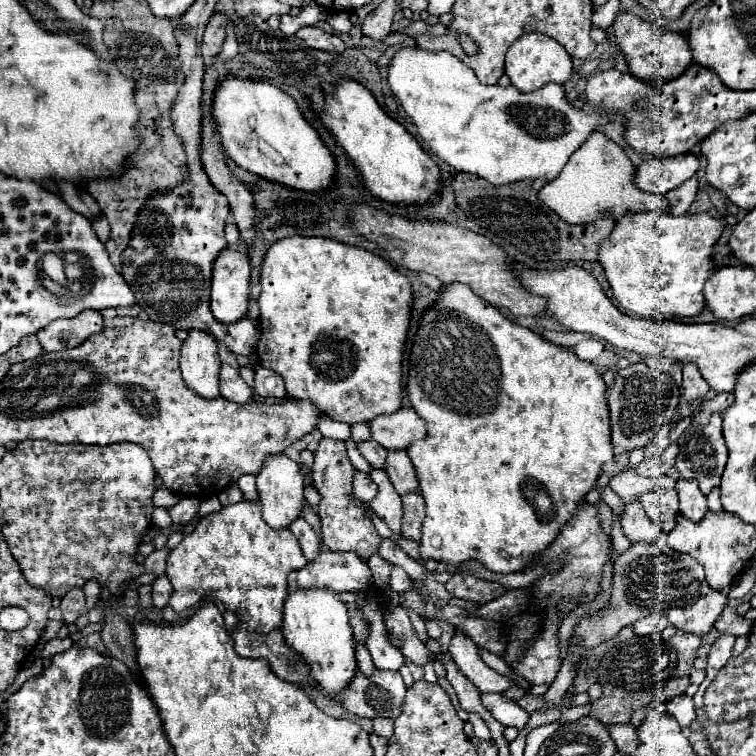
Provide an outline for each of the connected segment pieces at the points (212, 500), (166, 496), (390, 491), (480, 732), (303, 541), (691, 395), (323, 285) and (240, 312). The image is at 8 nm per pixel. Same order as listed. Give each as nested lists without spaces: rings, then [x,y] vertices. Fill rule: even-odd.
[[[208,497],[208,499],[204,499],[204,501],[200,503],[198,517],[202,519],[202,517],[206,517],[206,515],[210,515],[210,513],[218,513],[220,509],[222,509],[222,505],[218,503],[218,497]]]
[[[158,489],[154,493],[154,507],[162,507],[162,509],[170,509],[180,501],[180,497],[176,493],[170,493],[168,489]]]
[[[372,469],[370,479],[378,485],[378,495],[376,501],[370,503],[372,511],[396,533],[400,535],[400,523],[402,523],[402,499],[390,485],[390,479],[384,471]]]
[[[470,713],[470,719],[468,719],[472,725],[474,725],[474,735],[480,739],[480,741],[488,741],[488,743],[494,743],[492,735],[490,735],[490,729],[486,727],[486,723],[480,719],[478,713]]]
[[[298,517],[298,519],[290,525],[290,531],[292,531],[294,537],[298,539],[306,561],[308,561],[308,563],[310,563],[310,561],[316,561],[316,559],[318,559],[318,553],[320,553],[320,539],[318,539],[316,531],[304,521],[304,517]]]
[[[684,365],[684,387],[682,397],[692,401],[696,397],[704,397],[710,389],[710,385],[704,381],[704,377],[698,373],[698,365]]]
[[[296,235],[296,237],[280,239],[268,249],[264,263],[262,263],[260,283],[262,283],[262,295],[260,295],[258,303],[260,303],[262,337],[258,341],[256,353],[258,353],[262,367],[272,369],[278,375],[282,375],[282,379],[286,381],[286,391],[292,399],[310,399],[326,415],[330,415],[336,421],[346,421],[348,425],[354,425],[358,421],[370,423],[374,417],[384,415],[384,413],[394,413],[402,407],[402,357],[404,357],[404,343],[408,337],[412,305],[414,305],[412,287],[410,287],[410,281],[406,275],[392,269],[390,263],[386,263],[382,257],[378,257],[366,249],[344,245],[334,239],[326,239],[326,237],[298,237]]]
[[[224,249],[214,263],[210,309],[216,321],[230,325],[248,315],[250,261],[246,253]]]

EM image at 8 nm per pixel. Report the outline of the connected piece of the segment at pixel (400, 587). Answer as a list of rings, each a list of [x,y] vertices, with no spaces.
[[[393,565],[393,574],[391,578],[393,579],[390,579],[389,585],[392,591],[401,593],[413,590],[413,583],[408,574],[401,567]]]

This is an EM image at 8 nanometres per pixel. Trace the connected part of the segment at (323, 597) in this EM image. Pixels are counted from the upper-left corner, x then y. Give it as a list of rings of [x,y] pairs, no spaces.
[[[324,589],[294,591],[284,603],[282,633],[286,643],[302,657],[310,669],[312,681],[324,695],[340,695],[356,675],[356,657],[352,629],[348,623],[348,609],[336,593]]]

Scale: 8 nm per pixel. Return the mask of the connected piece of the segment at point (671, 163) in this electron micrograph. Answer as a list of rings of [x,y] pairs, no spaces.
[[[684,153],[678,157],[654,157],[636,167],[634,183],[646,193],[666,197],[668,191],[688,181],[698,171],[698,157]]]

